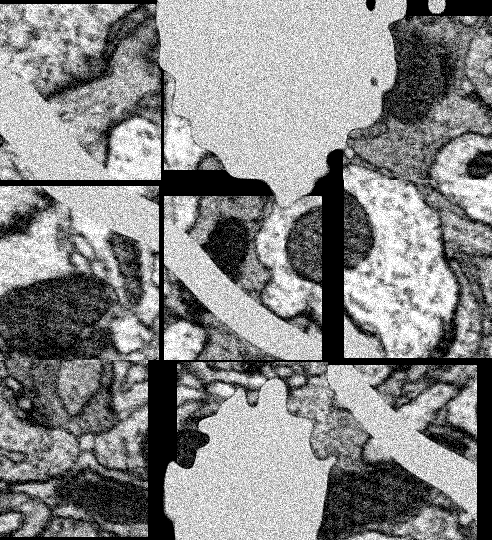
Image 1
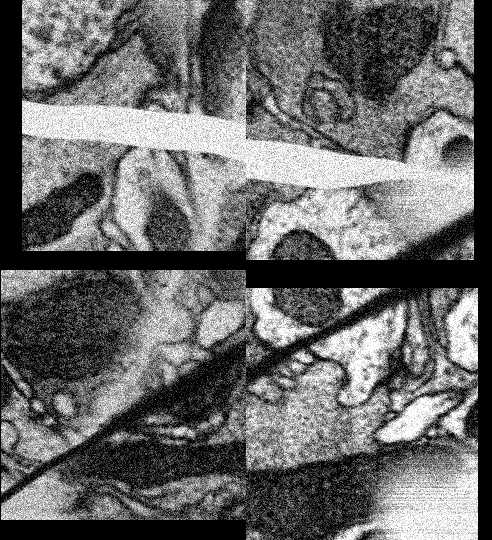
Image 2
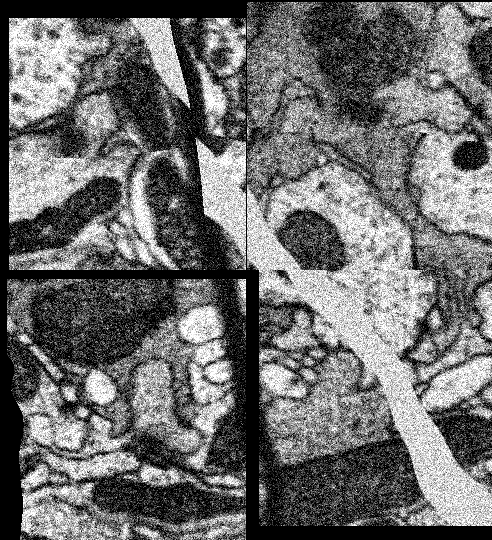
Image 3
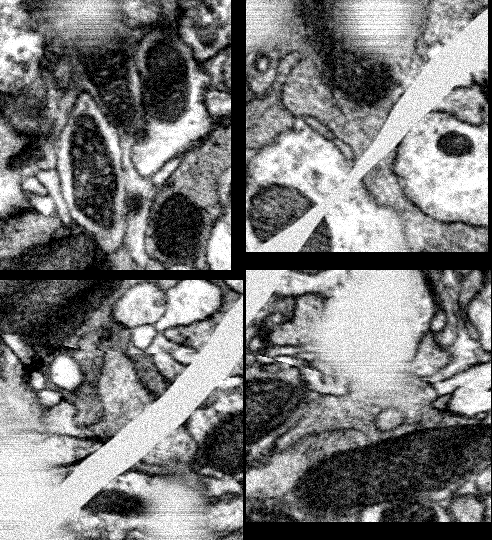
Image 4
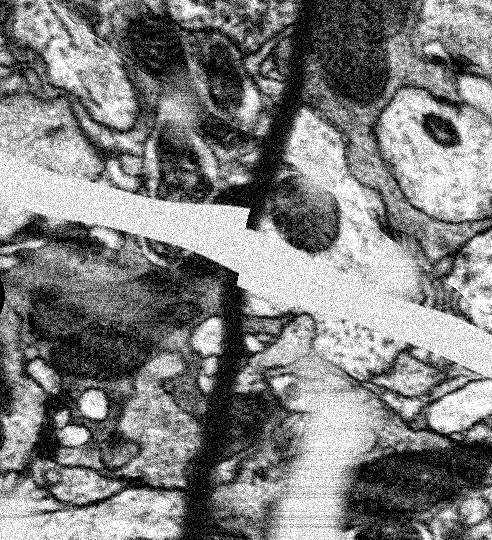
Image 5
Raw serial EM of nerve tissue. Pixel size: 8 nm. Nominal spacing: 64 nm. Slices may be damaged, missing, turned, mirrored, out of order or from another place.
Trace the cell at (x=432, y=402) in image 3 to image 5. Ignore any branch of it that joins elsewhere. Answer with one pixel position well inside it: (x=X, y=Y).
(x=457, y=412)

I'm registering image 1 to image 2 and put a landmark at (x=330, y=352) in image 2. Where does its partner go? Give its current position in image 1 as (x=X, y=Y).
(x=376, y=325)

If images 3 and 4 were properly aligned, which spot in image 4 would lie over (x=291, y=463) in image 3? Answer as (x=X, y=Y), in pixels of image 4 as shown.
(x=317, y=457)

